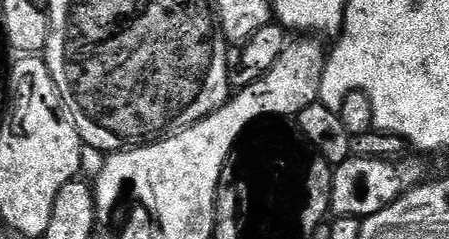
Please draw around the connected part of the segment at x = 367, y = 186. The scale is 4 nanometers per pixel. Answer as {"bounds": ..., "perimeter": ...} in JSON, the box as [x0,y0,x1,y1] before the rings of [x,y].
{"bounds":[331,157,425,220],"perimeter":[[[351,157],[339,163],[332,171],[332,208],[331,213],[338,218],[359,218],[361,220],[382,212],[387,206],[398,201],[407,190],[419,186],[425,181],[424,166],[414,159],[405,157],[403,160],[385,160],[383,158]]]}

